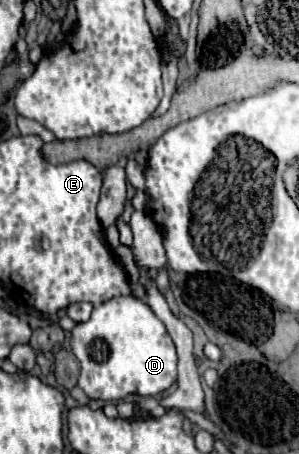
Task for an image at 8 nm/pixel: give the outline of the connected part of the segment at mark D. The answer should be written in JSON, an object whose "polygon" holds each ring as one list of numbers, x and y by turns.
{"polygon":[[116,296,96,306,88,322,74,326,70,348,80,362,78,386,90,398,112,402,128,394,156,396,176,382,174,342,150,306,134,296]]}

